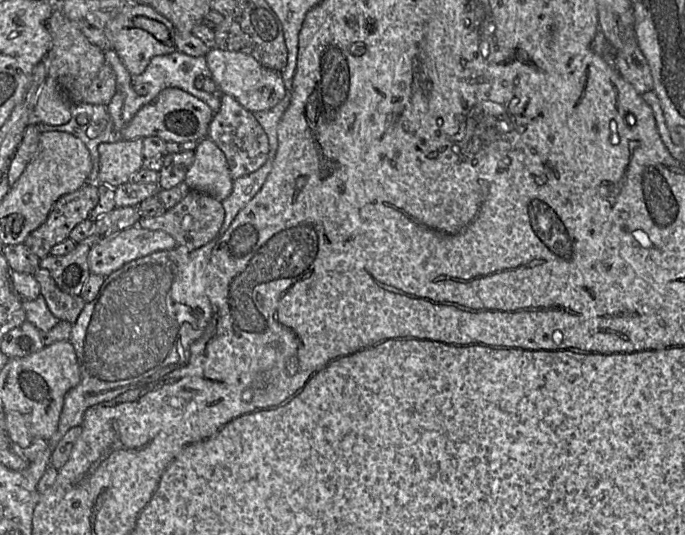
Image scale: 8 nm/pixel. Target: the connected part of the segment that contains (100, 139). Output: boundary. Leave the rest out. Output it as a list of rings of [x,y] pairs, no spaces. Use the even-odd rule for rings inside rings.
[[[84,102],[77,103],[71,107],[71,119],[63,125],[47,125],[39,123],[36,125],[40,133],[47,131],[66,132],[79,138],[89,151],[92,169],[87,182],[98,182],[99,173],[99,152],[98,147],[101,143],[112,143],[118,138],[115,133],[112,120],[109,116],[107,106],[94,105]],[[85,114],[88,122],[80,124],[76,121],[77,115]]]

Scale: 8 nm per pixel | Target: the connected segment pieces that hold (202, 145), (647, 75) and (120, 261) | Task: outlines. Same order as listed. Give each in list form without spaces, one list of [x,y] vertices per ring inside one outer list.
[[[206,136],[198,142],[194,154],[184,184],[190,190],[206,193],[222,202],[233,187],[224,153]]]
[[[635,29],[634,33],[621,49],[616,50],[614,67],[642,95],[653,90],[653,78],[649,64],[638,46]]]
[[[136,225],[103,239],[90,249],[89,270],[92,274],[107,277],[126,263],[176,246],[176,241],[166,232]]]

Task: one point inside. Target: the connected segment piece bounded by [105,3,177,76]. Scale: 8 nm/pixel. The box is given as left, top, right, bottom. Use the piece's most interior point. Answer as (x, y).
(135, 47)

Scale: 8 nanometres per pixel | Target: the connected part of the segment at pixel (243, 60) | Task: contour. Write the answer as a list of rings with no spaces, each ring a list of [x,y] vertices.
[[[210,48],[205,54],[205,58],[212,79],[219,89],[219,94],[232,96],[251,113],[270,110],[285,95],[285,86],[280,72],[264,67],[251,55]]]

